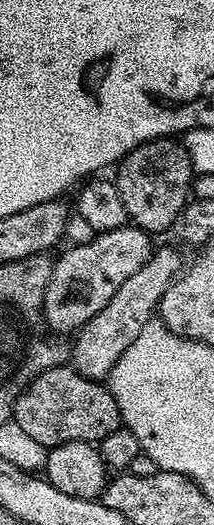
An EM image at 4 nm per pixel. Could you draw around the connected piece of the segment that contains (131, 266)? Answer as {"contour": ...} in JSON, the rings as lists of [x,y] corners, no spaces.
{"contour":[[[126,226],[119,230],[97,234],[91,242],[85,245],[74,244],[67,247],[61,257],[53,260],[51,278],[45,291],[45,323],[54,333],[76,333],[111,298],[115,298],[115,290],[149,262],[149,257],[155,251],[150,233],[136,226]]]}

